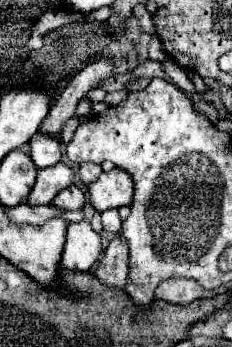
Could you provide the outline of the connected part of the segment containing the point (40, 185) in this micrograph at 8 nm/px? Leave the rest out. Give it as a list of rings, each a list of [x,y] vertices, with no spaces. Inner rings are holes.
[[[65,163],[47,167],[47,169],[39,169],[37,173],[37,181],[29,193],[27,203],[29,205],[51,205],[53,197],[61,191],[67,189],[69,185],[73,185],[73,169],[67,167]]]

